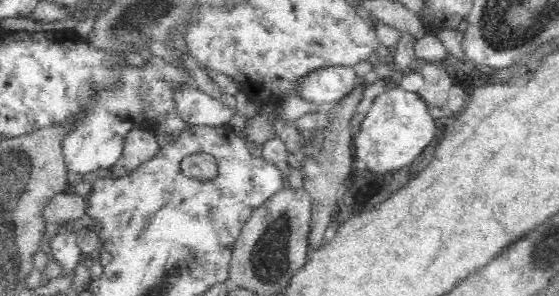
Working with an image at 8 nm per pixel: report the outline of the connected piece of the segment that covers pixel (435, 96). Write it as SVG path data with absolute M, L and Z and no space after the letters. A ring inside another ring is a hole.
M423 62L418 72L424 79L424 86L418 93L425 99L427 106L447 109L448 94L453 85L446 66L435 62Z

